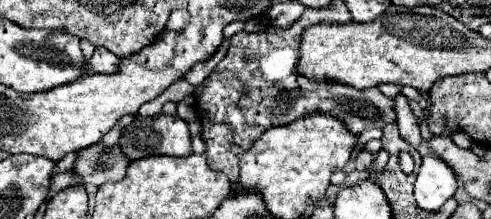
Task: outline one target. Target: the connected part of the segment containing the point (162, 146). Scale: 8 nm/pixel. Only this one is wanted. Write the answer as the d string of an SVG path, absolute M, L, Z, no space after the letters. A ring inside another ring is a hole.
M154 115L134 117L120 137L124 155L134 161L150 155L190 155L190 131L188 123L178 115Z

